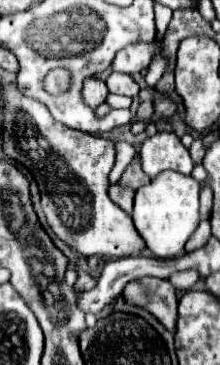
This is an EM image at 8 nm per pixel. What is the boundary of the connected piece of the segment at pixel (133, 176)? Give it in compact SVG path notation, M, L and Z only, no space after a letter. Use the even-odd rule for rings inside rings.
M135 157L131 163L129 163L129 167L123 171L123 175L121 175L121 179L119 179L119 183L121 185L127 185L127 187L133 187L133 189L139 189L141 185L145 185L145 183L149 183L151 179L143 173L143 169L141 169L141 163L139 163L139 157Z

